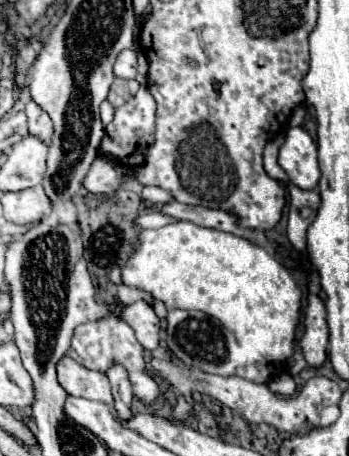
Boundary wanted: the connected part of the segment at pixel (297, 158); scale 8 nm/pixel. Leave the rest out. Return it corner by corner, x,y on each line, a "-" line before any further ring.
295,126
287,130
285,144
281,146
281,152
279,152
279,164
295,186
303,190
317,188
317,182
321,176
317,146
303,128

